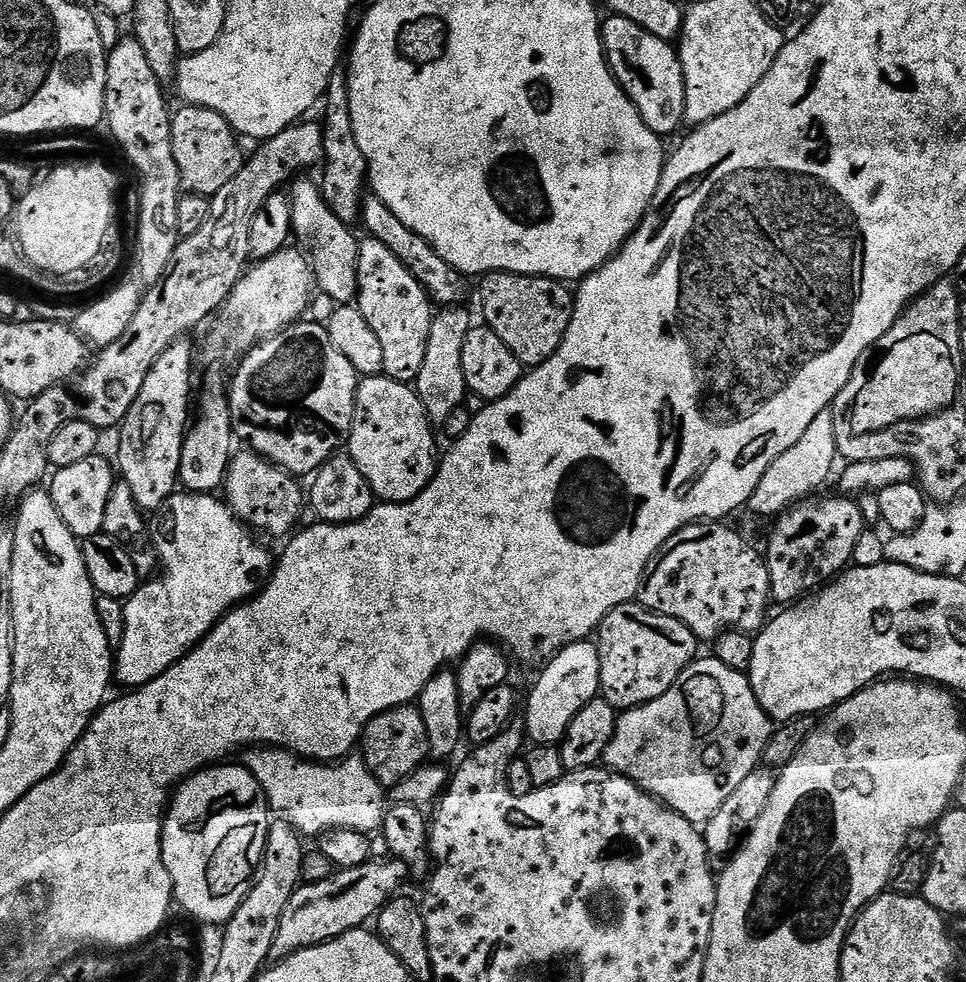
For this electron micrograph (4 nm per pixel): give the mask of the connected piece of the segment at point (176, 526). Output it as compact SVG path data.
M177 490L172 493L170 498L166 498L162 509L164 521L156 528L156 552L160 555L160 564L164 567L164 573L157 580L141 583L136 589L136 593L129 596L125 605L124 613L126 614L126 634L122 634L122 642L118 645L114 652L114 676L117 681L120 680L125 684L125 689L135 690L141 688L144 684L149 684L154 678L158 678L166 670L170 670L170 666L174 666L187 652L191 652L220 619L227 612L232 611L237 604L243 604L244 601L252 599L261 588L267 584L268 579L272 576L274 567L274 556L268 553L268 548L264 544L259 544L255 540L257 537L253 535L247 524L243 524L239 518L234 515L231 508L219 495L216 494L201 494L199 492L189 492L187 490Z

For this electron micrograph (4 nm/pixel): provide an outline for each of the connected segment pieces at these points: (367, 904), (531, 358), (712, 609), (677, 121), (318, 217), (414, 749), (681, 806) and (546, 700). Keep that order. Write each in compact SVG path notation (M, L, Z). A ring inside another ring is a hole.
M387 858L333 871L326 882L301 883L290 902L286 902L286 910L282 910L278 934L274 934L271 959L276 962L285 960L304 948L313 948L350 930L365 927L369 921L379 916L389 900L409 880L408 867L398 859Z
M490 272L479 281L480 308L484 311L483 323L510 346L518 362L533 369L558 346L570 326L573 293L567 283L551 280L545 276L519 276L513 272Z
M697 522L678 530L648 563L640 584L638 602L642 607L682 622L700 642L715 641L725 630L755 634L769 615L772 591L765 557L761 549L759 552L726 525Z
M609 15L601 23L600 38L604 43L604 56L612 77L619 82L620 88L632 99L642 122L650 126L655 136L668 138L685 123L684 103L686 88L680 62L679 51L669 41L654 38L650 30L642 30L630 18Z
M296 178L291 181L290 203L292 205L292 231L297 237L301 236L308 244L316 244L316 249L310 252L310 263L314 273L314 284L319 291L333 298L336 305L347 304L356 295L358 286L358 250L360 240L352 233L353 229L343 224L336 213L330 210L330 206L324 203L324 194L320 191L317 181L304 180L308 178Z
M419 707L391 708L374 717L364 727L362 737L362 759L379 784L395 786L401 784L414 770L418 770L429 759L426 742L426 722L422 722Z
M697 658L688 665L686 670L682 670L682 674L678 674L674 686L670 686L670 690L666 690L666 694L654 698L648 704L641 704L639 708L629 708L619 713L616 729L614 730L614 738L610 742L610 746L606 746L603 763L611 771L634 781L639 788L643 788L645 792L655 796L660 803L666 804L678 814L682 814L682 818L686 818L697 826L703 826L708 823L710 818L714 818L714 814L718 814L722 802L726 802L726 798L730 798L730 794L734 794L735 788L755 768L761 767L764 760L764 752L767 750L768 743L771 742L773 735L774 721L771 716L767 716L764 713L764 707L758 702L758 698L752 689L752 683L748 681L747 675L738 670L730 670L730 666L722 666L722 662L718 662L715 658L708 658L708 660Z
M579 640L557 652L543 667L544 672L533 686L526 702L526 720L522 723L527 739L533 744L557 745L568 732L578 710L594 699L600 690L601 656L599 645Z

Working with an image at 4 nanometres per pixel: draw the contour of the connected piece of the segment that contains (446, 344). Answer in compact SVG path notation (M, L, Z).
M444 306L432 317L430 338L426 342L426 359L422 362L422 374L414 382L417 396L433 425L443 425L450 412L463 405L466 395L462 374L462 342L474 326L468 317L467 307Z

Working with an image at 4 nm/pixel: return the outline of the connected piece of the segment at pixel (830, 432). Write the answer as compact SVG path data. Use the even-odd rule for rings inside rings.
M831 411L818 414L810 426L806 426L806 434L786 450L762 474L762 482L754 490L754 494L749 498L746 508L756 516L769 516L775 518L782 512L788 511L794 504L799 504L801 500L811 497L828 480L828 475L832 472L832 467L838 461L838 451L834 432L834 418Z

